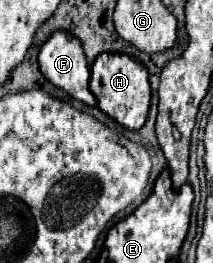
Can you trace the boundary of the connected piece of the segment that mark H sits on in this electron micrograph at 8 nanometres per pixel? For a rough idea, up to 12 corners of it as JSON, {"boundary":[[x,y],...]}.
{"boundary":[[99,54],[91,68],[97,106],[127,130],[149,114],[143,64]]}

